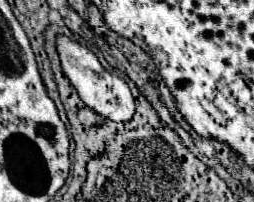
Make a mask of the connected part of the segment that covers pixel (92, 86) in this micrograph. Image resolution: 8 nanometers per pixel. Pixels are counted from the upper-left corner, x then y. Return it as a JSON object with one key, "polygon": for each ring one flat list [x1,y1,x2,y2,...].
{"polygon":[[60,36,58,38,58,54,62,60,64,74,70,78,72,86,76,88,78,96,82,98,82,102,86,106,90,106,94,112,98,112,100,116,114,120,114,122,126,122,134,116,134,98,130,94,128,84,120,76,106,72,94,52,90,52,86,46,78,44,76,40,72,40,68,36]]}

